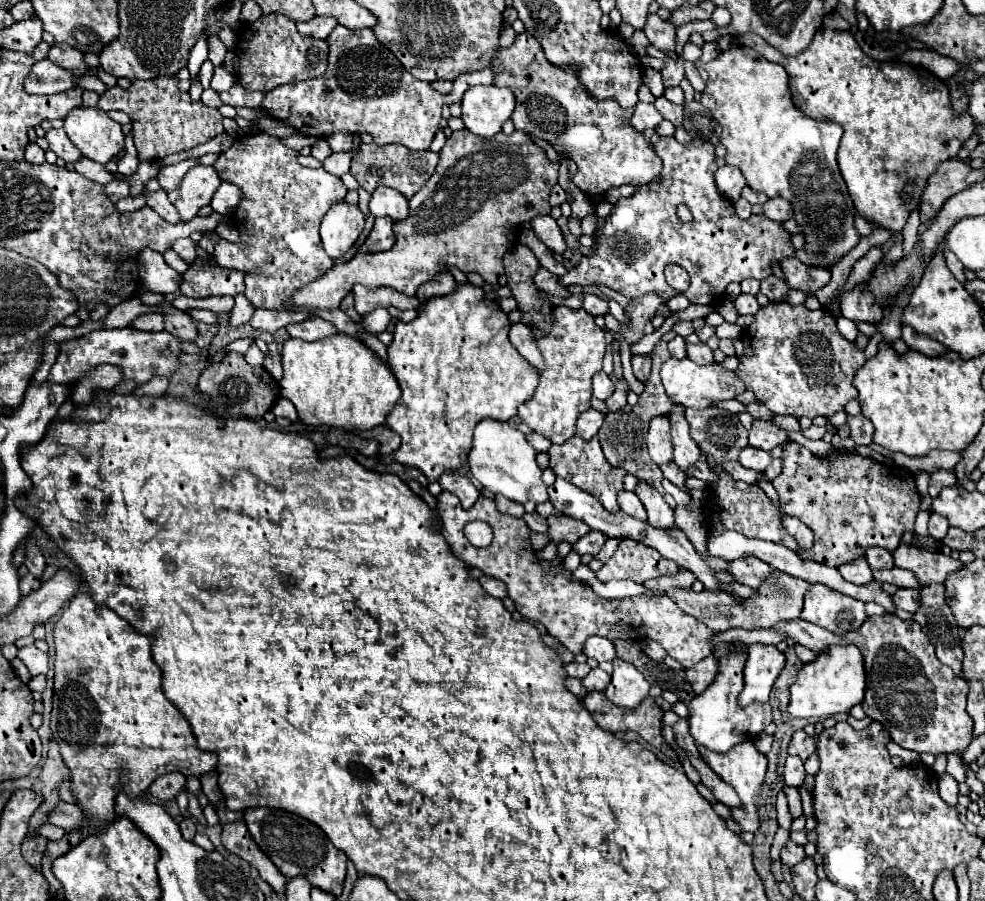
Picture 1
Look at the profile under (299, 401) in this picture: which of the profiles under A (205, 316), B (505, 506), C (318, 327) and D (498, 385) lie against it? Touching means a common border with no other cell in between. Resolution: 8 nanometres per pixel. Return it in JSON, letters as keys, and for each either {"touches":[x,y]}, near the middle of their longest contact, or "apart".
{"A":"apart","B":"apart","C":{"touches":[313,340]},"D":{"touches":[399,388]}}

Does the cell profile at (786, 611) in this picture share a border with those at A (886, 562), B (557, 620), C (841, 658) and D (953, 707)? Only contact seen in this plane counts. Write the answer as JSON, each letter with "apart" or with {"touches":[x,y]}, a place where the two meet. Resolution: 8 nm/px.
{"A":"apart","B":{"touches":[689,614]},"C":"apart","D":{"touches":[783,620]}}

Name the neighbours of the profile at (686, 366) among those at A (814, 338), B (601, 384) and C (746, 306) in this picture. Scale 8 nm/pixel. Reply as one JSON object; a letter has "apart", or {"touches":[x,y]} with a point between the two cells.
{"A":{"touches":[740,379]},"B":"apart","C":"apart"}

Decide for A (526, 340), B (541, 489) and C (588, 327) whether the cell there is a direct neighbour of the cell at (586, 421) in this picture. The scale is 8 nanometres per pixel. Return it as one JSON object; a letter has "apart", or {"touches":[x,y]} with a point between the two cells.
{"A":"apart","B":"apart","C":{"touches":[577,419]}}

